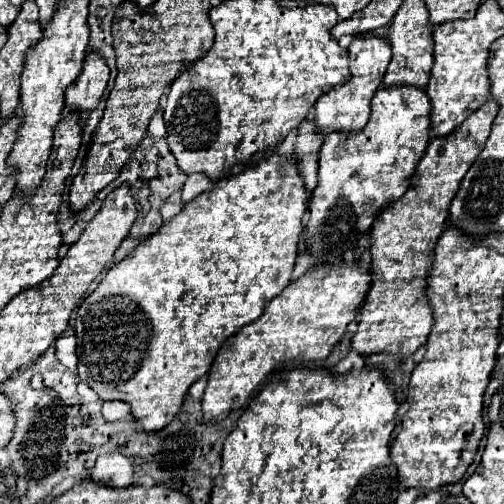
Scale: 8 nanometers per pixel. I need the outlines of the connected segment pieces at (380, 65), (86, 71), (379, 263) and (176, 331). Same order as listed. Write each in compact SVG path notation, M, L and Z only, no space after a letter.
M364 34L364 36L356 36L352 40L352 44L348 46L352 78L340 86L336 86L330 94L324 94L316 102L316 116L314 116L316 134L320 134L320 136L326 136L330 132L350 134L350 132L360 132L366 126L366 122L370 118L370 100L382 84L382 76L386 72L386 66L390 64L390 56L392 56L390 44L384 38Z
M88 54L82 74L66 90L66 108L72 108L82 118L86 114L90 114L90 110L98 106L98 102L106 90L108 78L110 78L110 70L108 70L106 62L102 58L98 58L98 54Z
M488 100L448 136L432 138L404 196L392 202L374 220L374 226L368 234L372 284L362 302L358 330L352 338L352 348L358 350L360 356L368 358L372 354L386 354L404 358L426 344L432 318L430 306L426 306L426 294L422 294L422 286L426 278L426 266L430 266L430 250L434 250L434 242L438 242L444 230L448 206L458 192L460 180L482 152L496 110L498 104Z
M274 154L272 158L242 170L234 178L220 180L212 190L206 190L192 202L186 202L184 208L168 224L164 224L146 242L136 246L136 250L130 256L126 256L120 264L116 264L104 276L100 286L78 306L76 342L78 342L78 376L80 376L80 380L86 382L92 390L96 390L100 400L126 402L130 406L134 420L144 426L144 432L162 430L180 412L180 406L184 402L184 396L186 396L190 384L196 382L198 378L202 378L210 370L210 364L212 364L218 348L222 346L222 342L228 336L236 334L242 326L254 322L264 312L264 306L290 284L290 274L292 274L292 268L296 262L298 240L300 240L300 232L302 232L302 216L306 212L304 200L306 200L306 188L298 176L294 158Z

